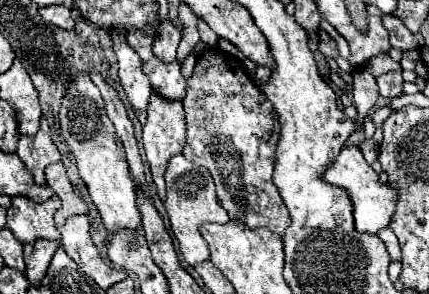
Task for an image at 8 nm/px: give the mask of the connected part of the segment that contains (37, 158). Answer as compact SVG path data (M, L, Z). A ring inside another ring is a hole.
M44 118L40 120L40 130L34 136L20 136L16 154L26 164L26 168L32 172L36 184L44 186L46 184L44 168L60 160L60 152L50 138L50 128Z

